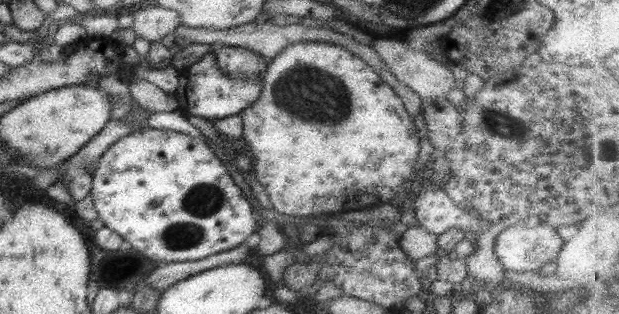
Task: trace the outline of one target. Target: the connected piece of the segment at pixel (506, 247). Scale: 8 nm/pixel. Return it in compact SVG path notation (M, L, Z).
M515 226L499 230L494 245L495 257L509 276L537 270L556 257L566 233L549 226Z

